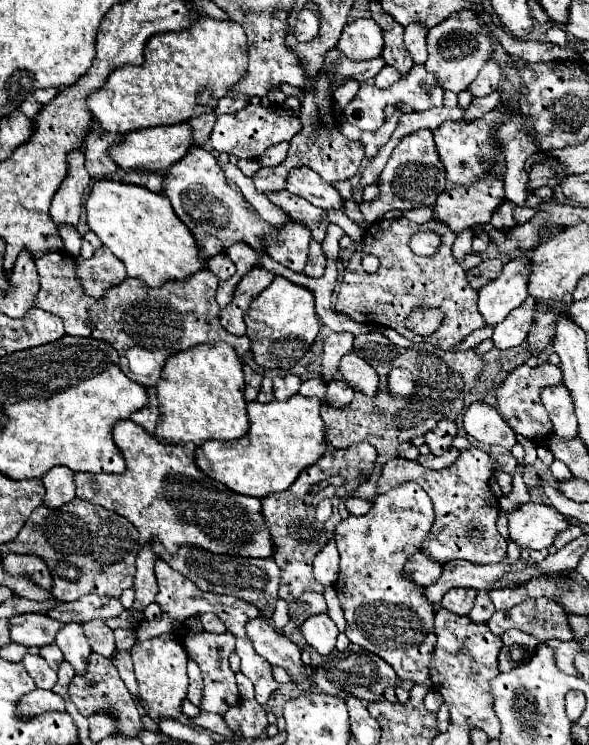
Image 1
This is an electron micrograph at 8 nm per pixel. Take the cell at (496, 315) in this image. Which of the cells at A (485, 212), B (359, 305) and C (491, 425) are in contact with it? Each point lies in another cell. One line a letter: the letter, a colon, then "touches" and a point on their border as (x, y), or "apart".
A: apart
B: touches (478, 309)
C: apart

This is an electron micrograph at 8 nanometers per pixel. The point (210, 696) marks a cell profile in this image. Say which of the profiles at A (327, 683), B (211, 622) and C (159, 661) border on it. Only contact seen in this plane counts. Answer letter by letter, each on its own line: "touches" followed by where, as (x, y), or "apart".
A: apart
B: touches (214, 632)
C: touches (184, 646)

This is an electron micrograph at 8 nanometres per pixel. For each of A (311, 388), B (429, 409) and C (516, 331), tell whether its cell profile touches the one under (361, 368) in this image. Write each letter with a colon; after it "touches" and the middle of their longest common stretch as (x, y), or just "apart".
A: apart
B: touches (372, 367)
C: apart

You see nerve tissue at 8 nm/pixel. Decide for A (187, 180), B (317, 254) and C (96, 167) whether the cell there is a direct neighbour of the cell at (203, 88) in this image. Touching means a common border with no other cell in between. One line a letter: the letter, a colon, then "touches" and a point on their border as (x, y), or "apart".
A: apart
B: apart
C: touches (112, 132)

